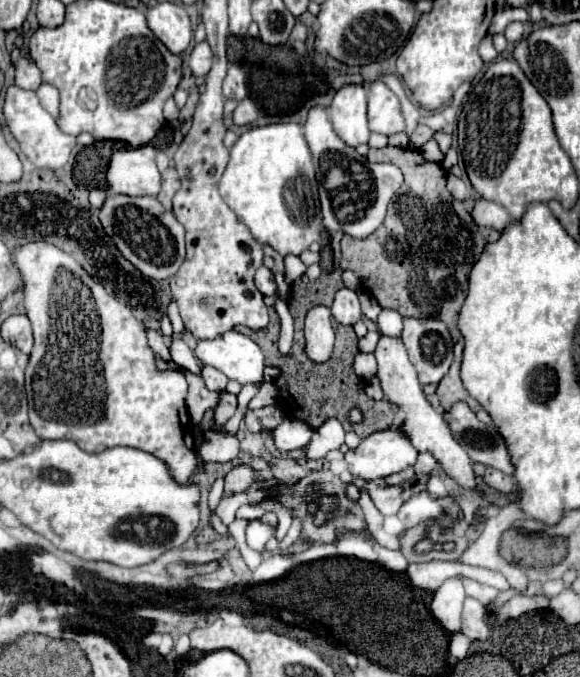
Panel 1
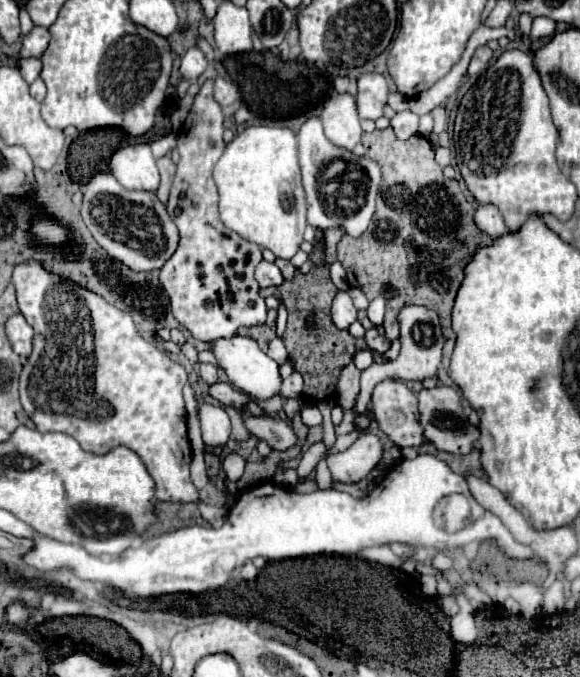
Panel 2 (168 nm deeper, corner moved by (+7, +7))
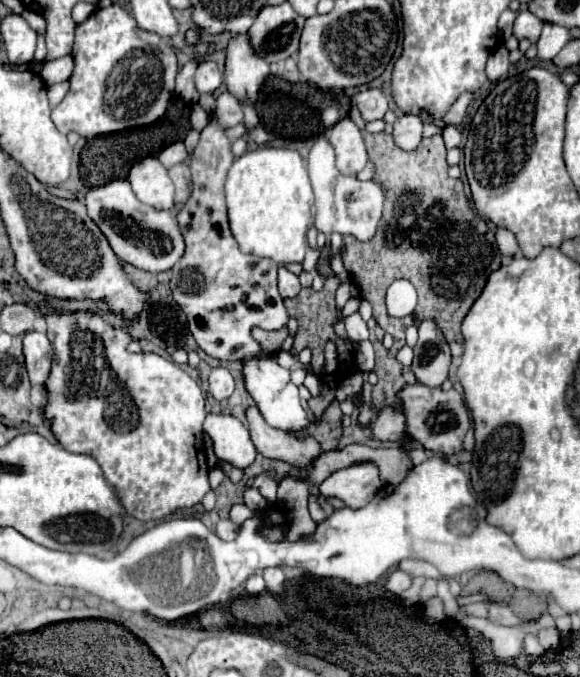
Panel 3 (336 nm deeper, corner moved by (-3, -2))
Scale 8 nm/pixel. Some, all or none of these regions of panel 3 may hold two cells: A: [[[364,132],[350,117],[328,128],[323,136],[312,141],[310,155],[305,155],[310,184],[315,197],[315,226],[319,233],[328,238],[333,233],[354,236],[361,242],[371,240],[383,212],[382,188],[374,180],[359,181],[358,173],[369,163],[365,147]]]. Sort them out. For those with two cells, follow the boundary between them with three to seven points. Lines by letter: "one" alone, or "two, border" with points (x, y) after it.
A: two, border (323, 135), (333, 149), (335, 166), (343, 174), (356, 176)

